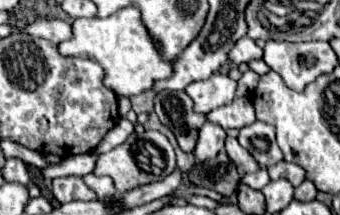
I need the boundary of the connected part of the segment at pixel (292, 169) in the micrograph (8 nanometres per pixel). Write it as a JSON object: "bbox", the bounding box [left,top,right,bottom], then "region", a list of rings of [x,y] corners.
{"bbox":[267,160,305,186],"region":[[[281,160],[281,162],[273,164],[273,166],[269,166],[267,170],[269,170],[271,180],[285,178],[285,180],[289,180],[293,186],[299,186],[299,184],[305,180],[305,170],[303,170],[299,164],[293,164],[293,162],[287,162],[287,160]]]}

